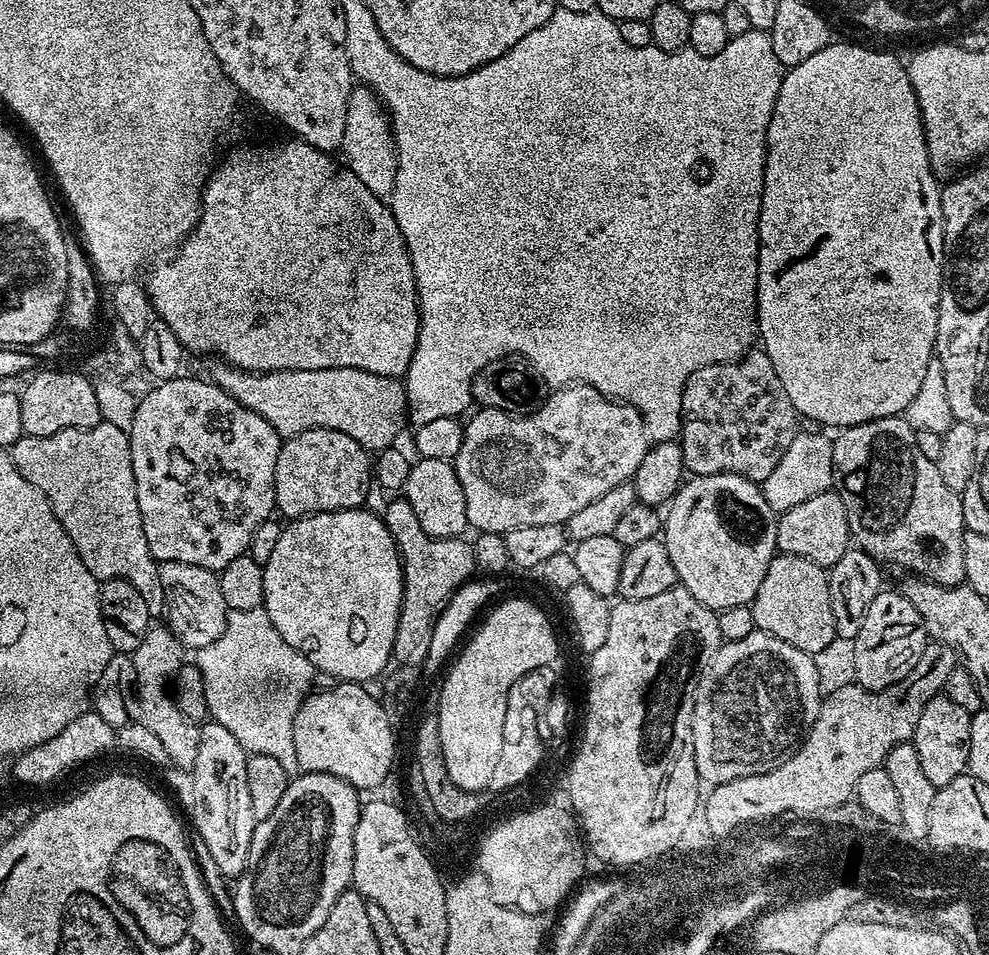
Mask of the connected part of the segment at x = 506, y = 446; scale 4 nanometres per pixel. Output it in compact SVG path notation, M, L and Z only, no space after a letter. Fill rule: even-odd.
M565 384L557 387L553 392L556 393L553 396L551 393L535 412L509 414L497 408L480 408L467 417L464 424L462 450L458 450L454 463L458 482L462 482L462 494L466 494L466 518L469 529L475 530L477 533L498 532L503 534L510 530L518 530L522 526L567 525L568 520L574 518L574 514L578 514L578 510L582 510L589 502L598 502L598 498L602 498L602 494L607 494L609 490L614 490L614 486L629 483L636 475L638 466L642 466L642 458L646 458L650 441L644 419L641 418L640 411L634 406L602 395L593 384Z

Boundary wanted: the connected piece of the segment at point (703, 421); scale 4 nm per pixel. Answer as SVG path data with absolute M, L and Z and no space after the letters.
M752 350L739 360L730 360L727 364L702 366L686 378L682 390L682 414L680 415L680 434L678 443L684 455L685 469L692 476L710 474L738 474L747 480L763 482L773 473L783 454L789 449L798 433L798 413L782 390L778 374L763 350Z

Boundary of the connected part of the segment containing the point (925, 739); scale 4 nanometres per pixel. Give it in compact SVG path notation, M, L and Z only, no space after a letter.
M942 694L926 702L926 710L922 710L922 718L918 718L910 743L914 750L918 750L918 763L922 765L927 780L936 788L946 786L946 782L954 782L954 778L967 773L971 721L972 713L962 710L962 706L950 702L950 698Z

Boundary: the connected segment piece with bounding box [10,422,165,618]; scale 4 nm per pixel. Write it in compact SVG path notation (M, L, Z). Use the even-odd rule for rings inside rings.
M102 422L93 428L67 428L49 436L22 435L12 444L10 455L18 474L46 494L86 570L101 582L130 582L146 598L150 614L154 618L163 617L160 564L150 554L146 530L142 530L142 510L138 510L127 431Z

